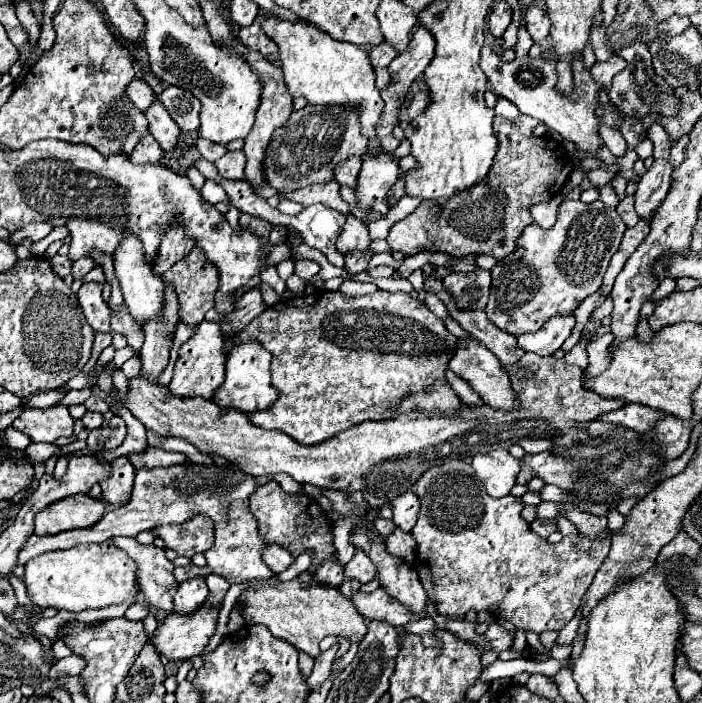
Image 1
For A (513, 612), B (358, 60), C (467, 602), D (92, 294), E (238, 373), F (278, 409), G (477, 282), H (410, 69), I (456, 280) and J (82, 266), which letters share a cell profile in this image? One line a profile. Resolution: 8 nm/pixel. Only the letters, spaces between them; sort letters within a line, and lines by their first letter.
A C
B
D
E
F
G I
H
J

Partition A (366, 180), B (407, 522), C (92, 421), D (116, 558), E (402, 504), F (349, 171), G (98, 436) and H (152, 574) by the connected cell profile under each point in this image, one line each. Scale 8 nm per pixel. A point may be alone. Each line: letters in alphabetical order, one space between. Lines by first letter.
A
B E
C
D
F
G
H

